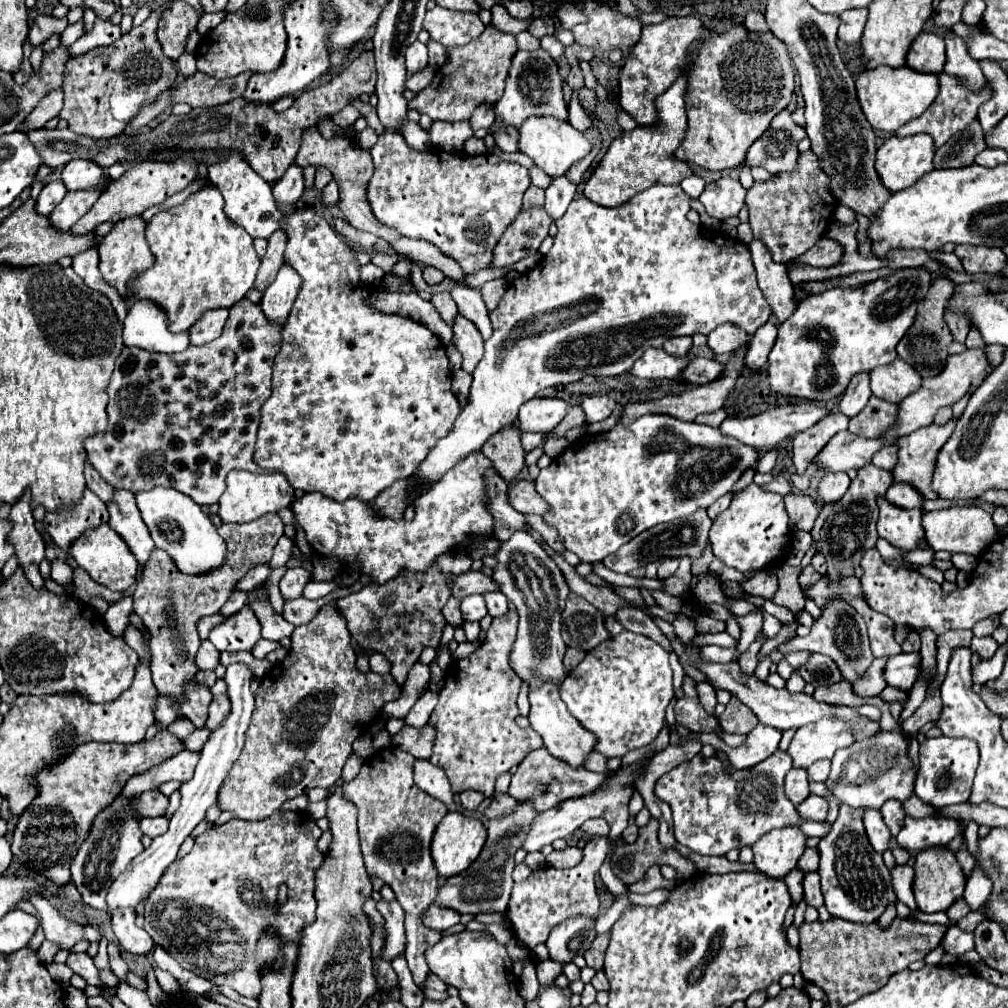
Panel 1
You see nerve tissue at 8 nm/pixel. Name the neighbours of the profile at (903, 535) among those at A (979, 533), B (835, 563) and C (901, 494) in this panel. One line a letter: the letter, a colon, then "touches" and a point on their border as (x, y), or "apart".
A: touches (923, 530)
B: touches (877, 515)
C: touches (898, 506)

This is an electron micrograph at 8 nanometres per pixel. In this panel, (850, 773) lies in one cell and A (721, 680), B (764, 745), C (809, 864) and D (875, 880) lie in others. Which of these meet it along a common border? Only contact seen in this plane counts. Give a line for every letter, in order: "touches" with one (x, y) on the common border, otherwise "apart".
A: touches (869, 737)
B: apart
C: apart
D: touches (852, 806)

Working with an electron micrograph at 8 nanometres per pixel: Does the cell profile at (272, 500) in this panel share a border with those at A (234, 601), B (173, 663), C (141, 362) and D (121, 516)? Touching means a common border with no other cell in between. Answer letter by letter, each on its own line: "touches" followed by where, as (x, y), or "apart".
A: apart
B: touches (249, 521)
C: touches (242, 469)
D: apart

